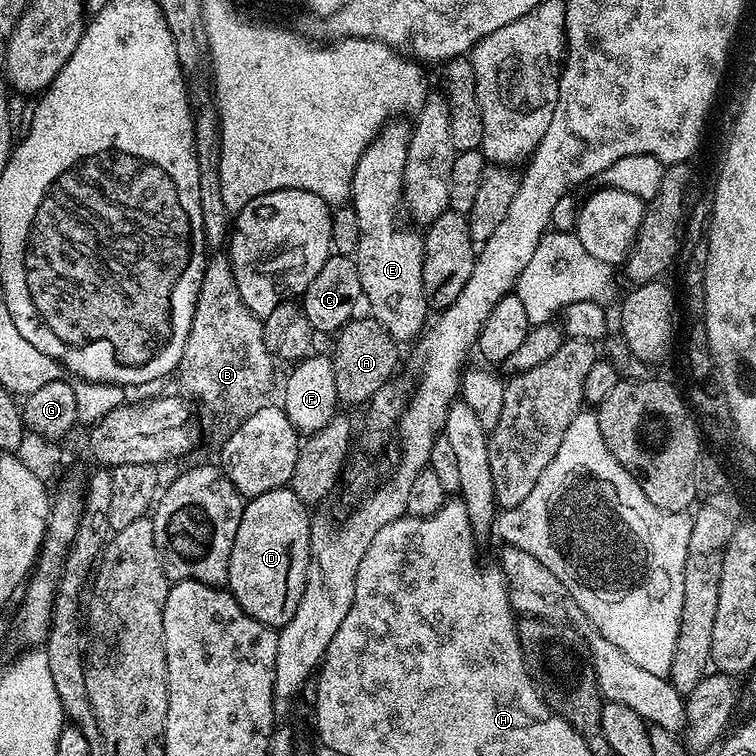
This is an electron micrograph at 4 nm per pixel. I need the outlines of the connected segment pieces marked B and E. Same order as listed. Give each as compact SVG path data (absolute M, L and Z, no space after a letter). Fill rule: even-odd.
M211 255L204 266L194 322L178 369L179 391L191 398L194 404L196 399L210 427L223 430L237 428L243 420L250 418L250 414L254 414L254 410L269 403L274 356L262 338L263 329L261 317L255 316L246 302L242 302L242 294L238 294L234 270L227 255Z
M404 122L385 124L370 146L358 158L352 179L351 208L358 216L361 234L354 255L358 278L362 278L363 299L371 319L377 320L397 342L415 341L430 320L428 299L422 282L424 238L400 225L404 198L404 171L408 153L409 125Z

